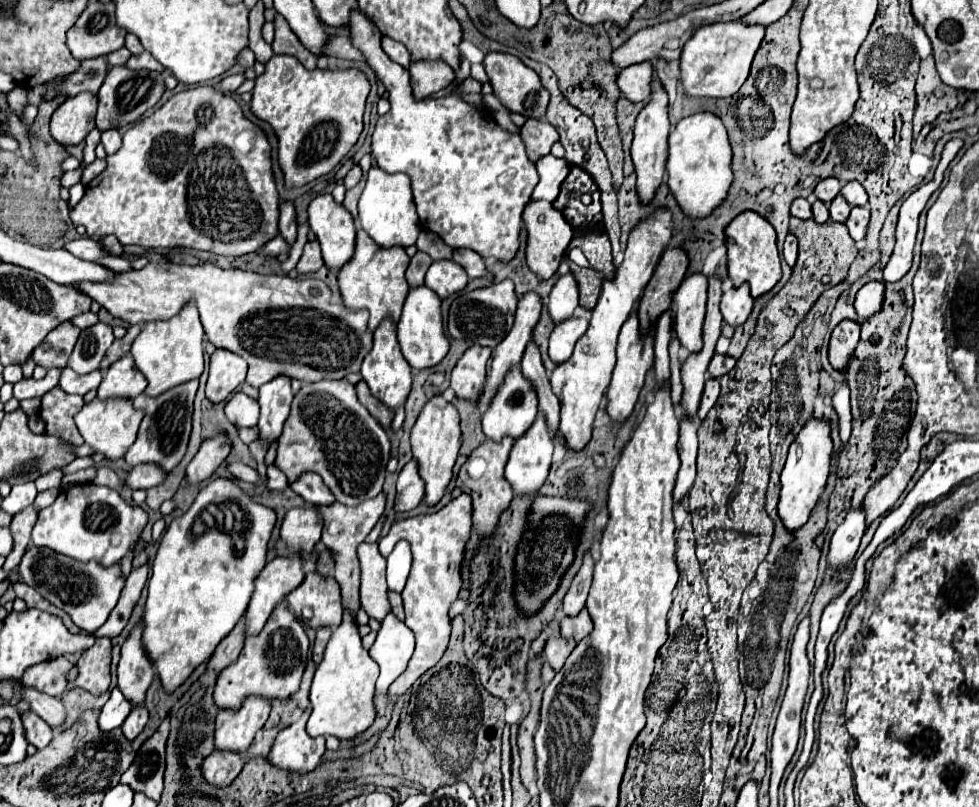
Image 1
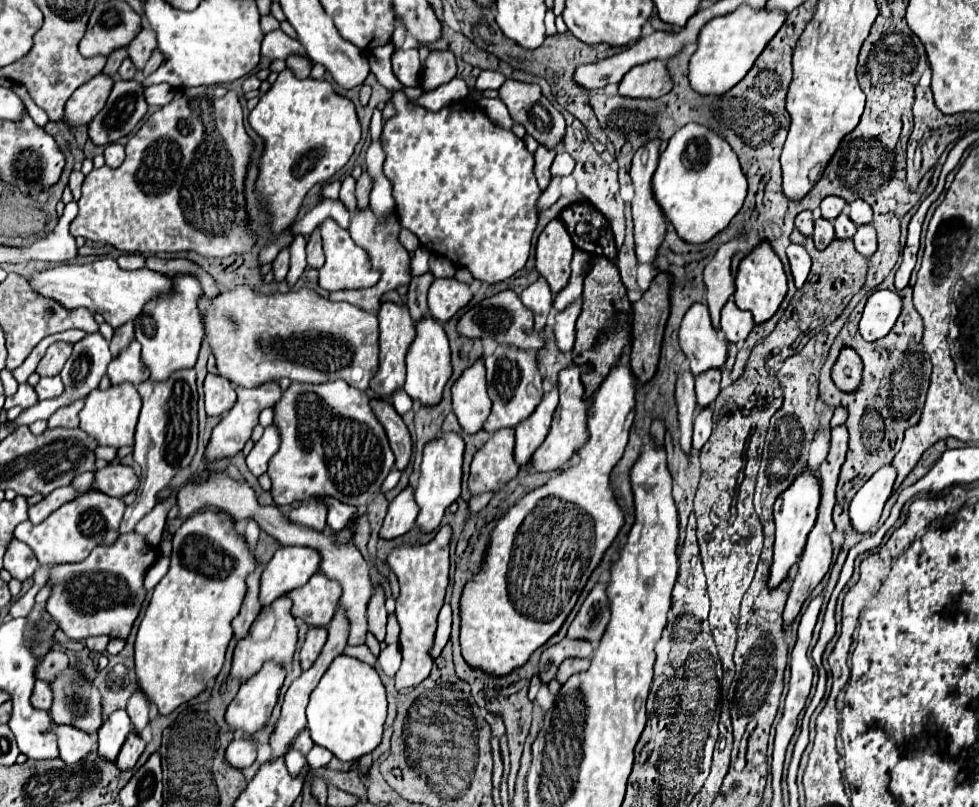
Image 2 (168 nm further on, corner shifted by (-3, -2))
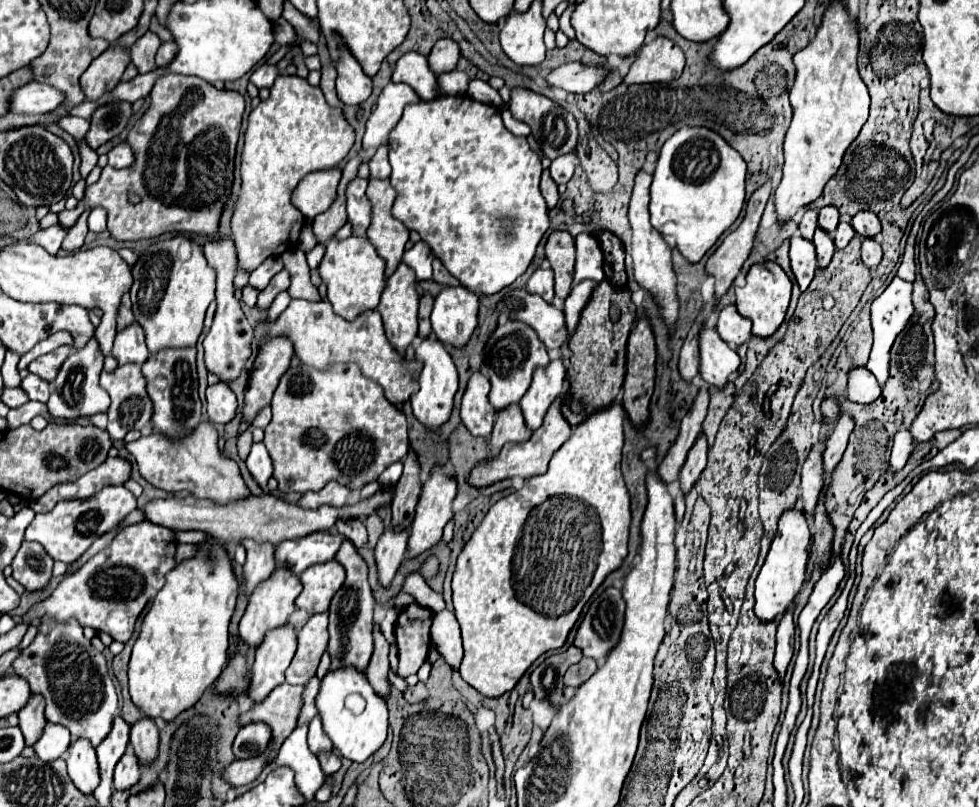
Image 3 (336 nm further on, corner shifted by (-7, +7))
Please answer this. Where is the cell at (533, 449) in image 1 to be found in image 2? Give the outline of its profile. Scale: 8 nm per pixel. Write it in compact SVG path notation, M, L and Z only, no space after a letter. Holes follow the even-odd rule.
M557 389L545 395L543 401L533 411L533 415L515 427L515 437L517 437L515 463L519 467L527 467L531 463L533 453L537 451L537 447L541 447L541 443L549 435L555 409L557 409Z

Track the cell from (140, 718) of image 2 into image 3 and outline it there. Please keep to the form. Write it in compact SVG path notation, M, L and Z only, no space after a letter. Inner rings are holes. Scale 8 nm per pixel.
M143 718L131 726L131 744L141 766L149 766L159 754L159 730L153 720Z

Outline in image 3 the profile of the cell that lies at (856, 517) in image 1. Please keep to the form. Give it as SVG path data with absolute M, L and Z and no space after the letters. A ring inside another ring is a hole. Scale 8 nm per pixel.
M899 430L893 438L893 452L891 452L891 470L901 470L911 456L915 444L913 444L913 434L909 430Z

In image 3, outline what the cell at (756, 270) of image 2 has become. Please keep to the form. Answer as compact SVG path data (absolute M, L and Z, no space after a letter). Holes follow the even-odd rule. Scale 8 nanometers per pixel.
M765 262L751 266L747 274L747 284L743 288L735 288L735 306L745 318L753 322L753 330L751 330L753 336L769 338L785 320L789 296L791 296L791 280L787 278L787 274L777 264Z

